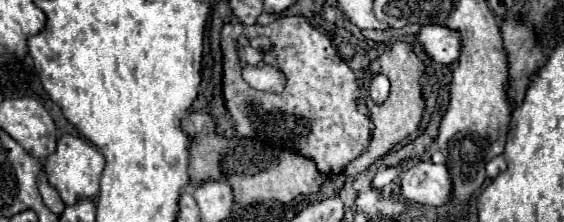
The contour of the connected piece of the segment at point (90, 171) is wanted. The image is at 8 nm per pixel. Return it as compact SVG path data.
M64 136L58 140L56 152L46 158L44 168L50 186L54 186L66 206L72 206L80 200L92 200L96 202L100 194L100 176L104 170L104 156L100 154L98 148L90 146L86 140L76 138L76 136Z

